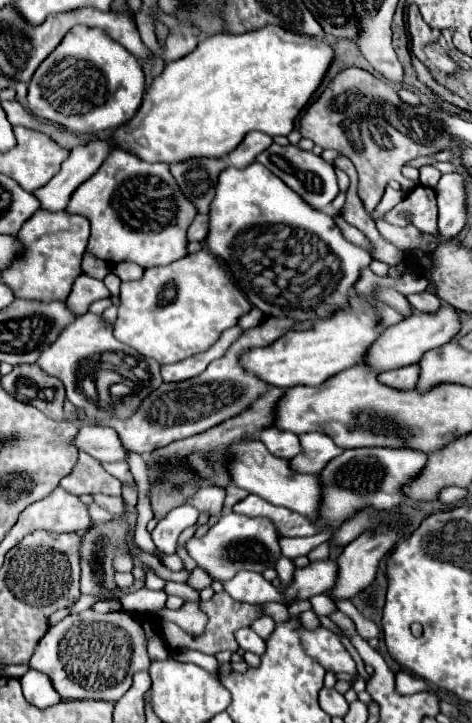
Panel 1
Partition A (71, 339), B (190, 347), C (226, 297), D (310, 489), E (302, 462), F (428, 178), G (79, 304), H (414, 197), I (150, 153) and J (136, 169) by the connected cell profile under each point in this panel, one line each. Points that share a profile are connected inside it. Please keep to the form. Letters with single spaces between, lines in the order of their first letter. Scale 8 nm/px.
A
B C
D
E
F
G
H
I
J

